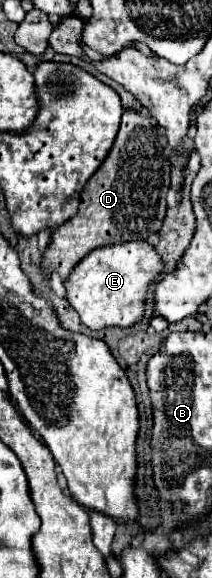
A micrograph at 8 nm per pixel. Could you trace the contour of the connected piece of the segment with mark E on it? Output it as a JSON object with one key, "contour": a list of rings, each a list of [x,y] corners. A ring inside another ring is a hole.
{"contour":[[[147,242],[115,244],[93,250],[77,268],[73,268],[65,282],[67,300],[77,310],[87,328],[103,330],[109,326],[135,326],[145,314],[145,298],[149,284],[163,272],[163,260]]]}

